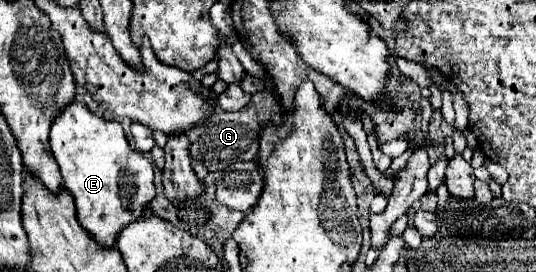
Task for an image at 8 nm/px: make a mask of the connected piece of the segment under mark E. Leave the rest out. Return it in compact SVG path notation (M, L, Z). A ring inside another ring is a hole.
M69 102L53 120L51 132L49 132L51 150L55 154L55 160L63 174L63 186L73 194L75 206L77 206L77 218L81 226L99 242L105 246L113 246L117 234L121 228L125 228L129 222L143 216L143 210L147 208L149 200L155 196L153 188L153 164L151 160L133 150L131 144L125 138L123 126L105 118L95 116L85 102Z

